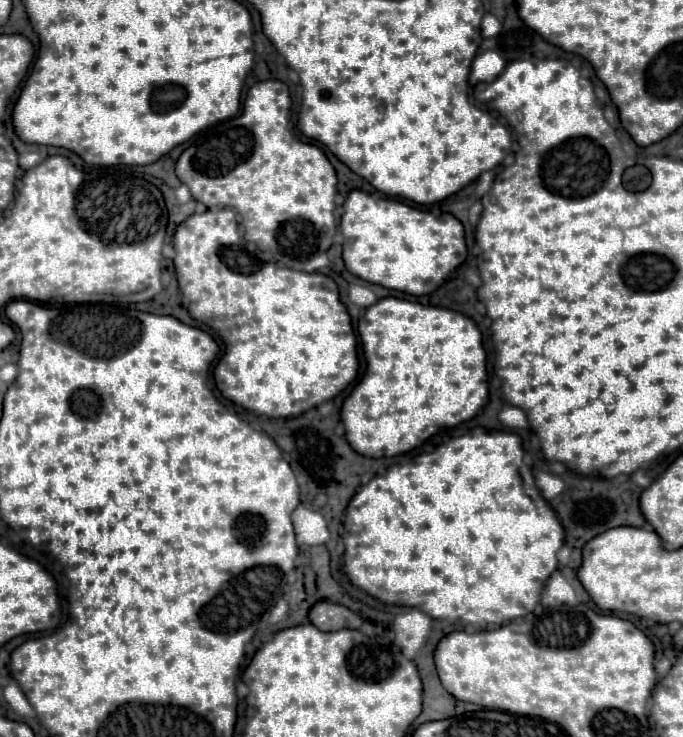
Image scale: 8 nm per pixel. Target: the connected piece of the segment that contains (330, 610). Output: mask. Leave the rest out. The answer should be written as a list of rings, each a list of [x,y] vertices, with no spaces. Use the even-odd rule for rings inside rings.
[[[320,601],[310,609],[310,621],[320,629],[320,631],[338,631],[338,629],[360,629],[364,619],[350,609],[336,605],[336,603],[326,603]]]

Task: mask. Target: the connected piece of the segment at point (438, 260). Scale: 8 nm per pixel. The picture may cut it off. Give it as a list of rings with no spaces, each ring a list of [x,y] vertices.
[[[350,191],[344,201],[340,231],[344,235],[342,259],[356,277],[410,295],[433,293],[458,265],[464,263],[468,251],[464,243],[462,223],[450,215],[432,215],[414,209],[402,201],[372,197],[364,191]]]

